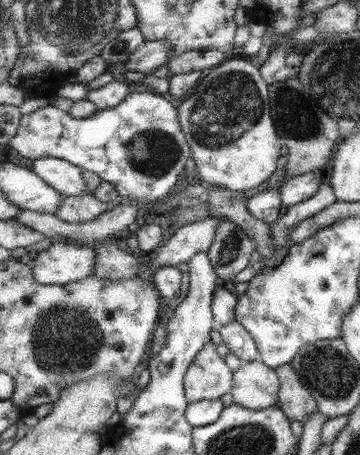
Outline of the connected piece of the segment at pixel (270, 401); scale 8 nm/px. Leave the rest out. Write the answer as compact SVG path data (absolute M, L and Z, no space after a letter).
M261 359L244 362L234 374L231 394L234 402L244 408L257 411L279 406L280 392L281 380L276 369Z

